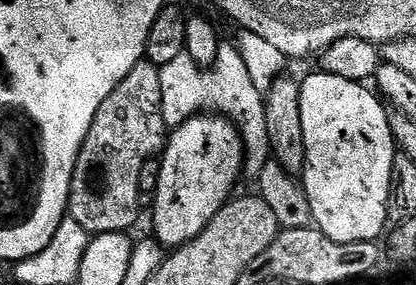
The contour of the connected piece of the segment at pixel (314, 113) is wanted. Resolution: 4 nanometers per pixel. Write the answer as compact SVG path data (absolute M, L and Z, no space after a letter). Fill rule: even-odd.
M314 72L302 78L300 84L301 124L305 143L301 184L309 199L314 228L337 243L378 242L379 236L384 236L389 225L387 206L391 203L391 174L395 172L397 156L397 146L387 118L388 106L366 84L341 79L341 75Z

